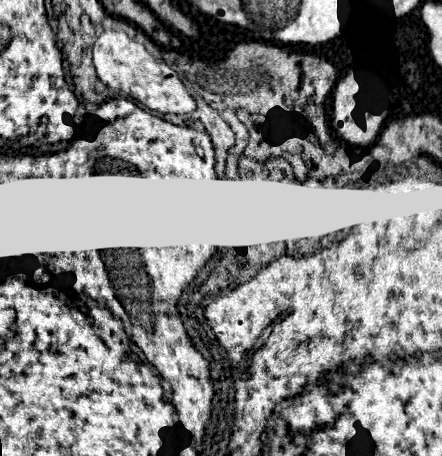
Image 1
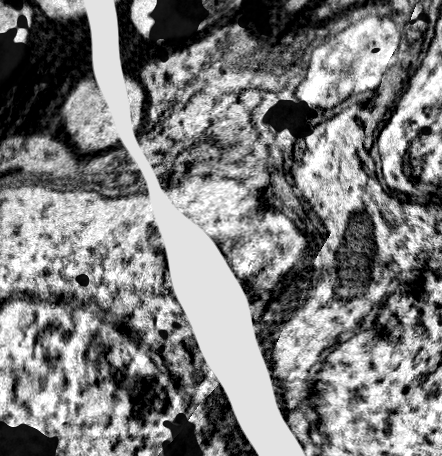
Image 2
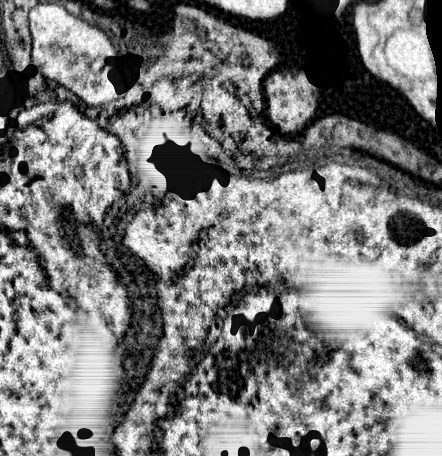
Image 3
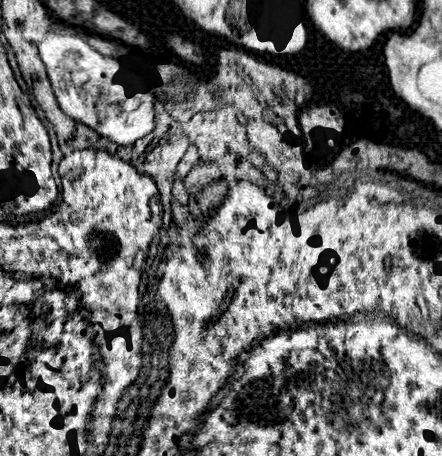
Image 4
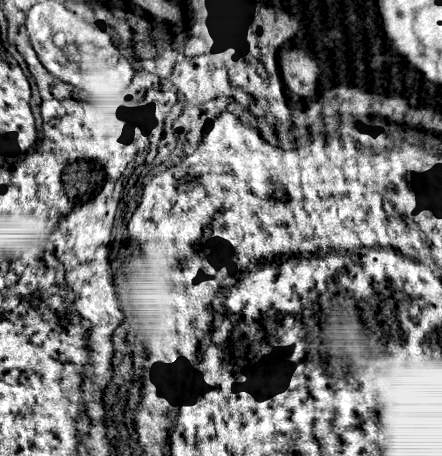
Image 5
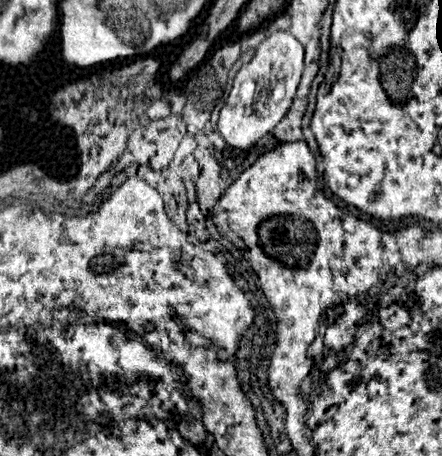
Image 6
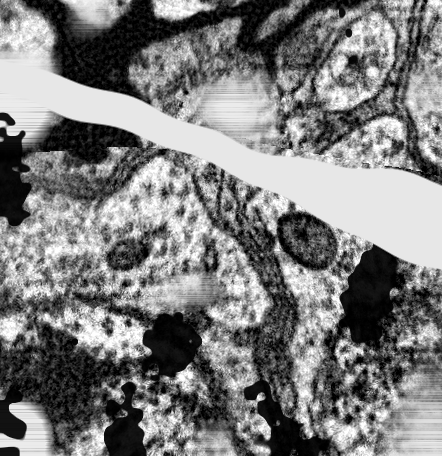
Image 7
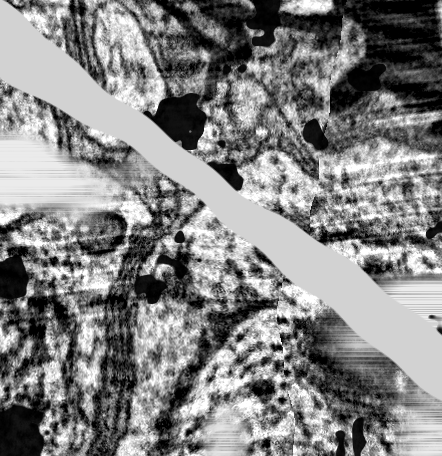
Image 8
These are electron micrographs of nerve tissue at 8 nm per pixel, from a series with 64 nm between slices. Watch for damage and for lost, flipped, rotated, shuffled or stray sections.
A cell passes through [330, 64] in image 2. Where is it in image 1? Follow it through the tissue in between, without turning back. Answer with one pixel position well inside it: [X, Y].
[124, 66]

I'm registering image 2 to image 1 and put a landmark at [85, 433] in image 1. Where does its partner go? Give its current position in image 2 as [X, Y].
[411, 415]

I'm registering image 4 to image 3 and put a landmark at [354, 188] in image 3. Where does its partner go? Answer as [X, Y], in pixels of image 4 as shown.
[378, 209]

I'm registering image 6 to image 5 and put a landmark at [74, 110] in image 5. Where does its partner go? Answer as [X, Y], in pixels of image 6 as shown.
[275, 157]

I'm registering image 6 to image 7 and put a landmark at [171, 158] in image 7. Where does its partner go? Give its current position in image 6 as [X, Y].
[140, 176]

